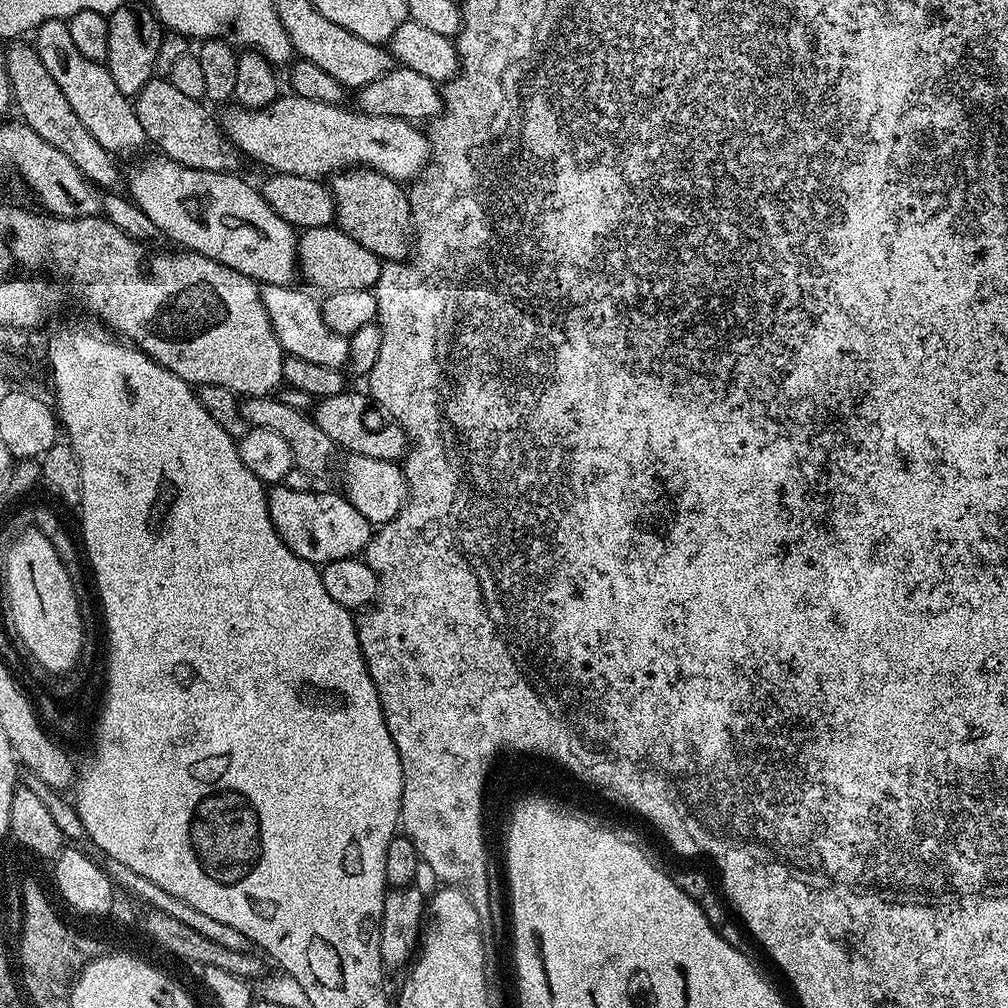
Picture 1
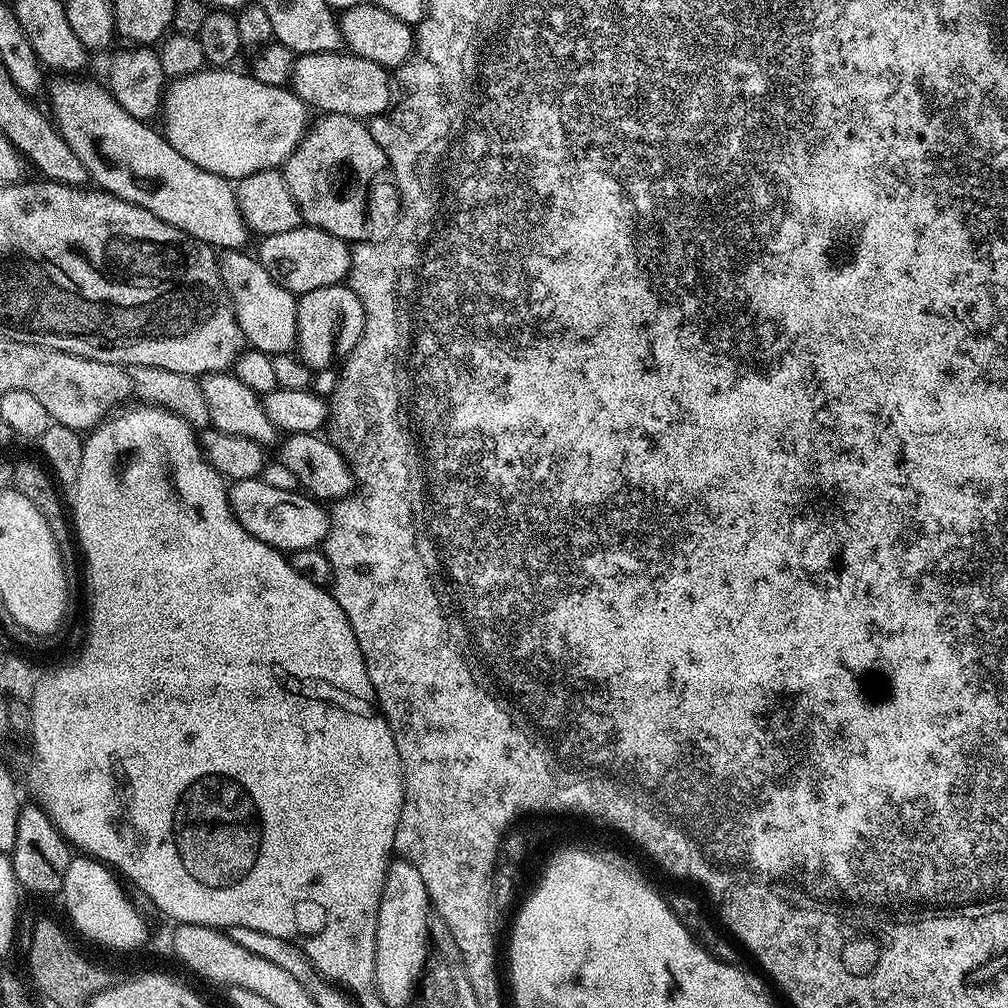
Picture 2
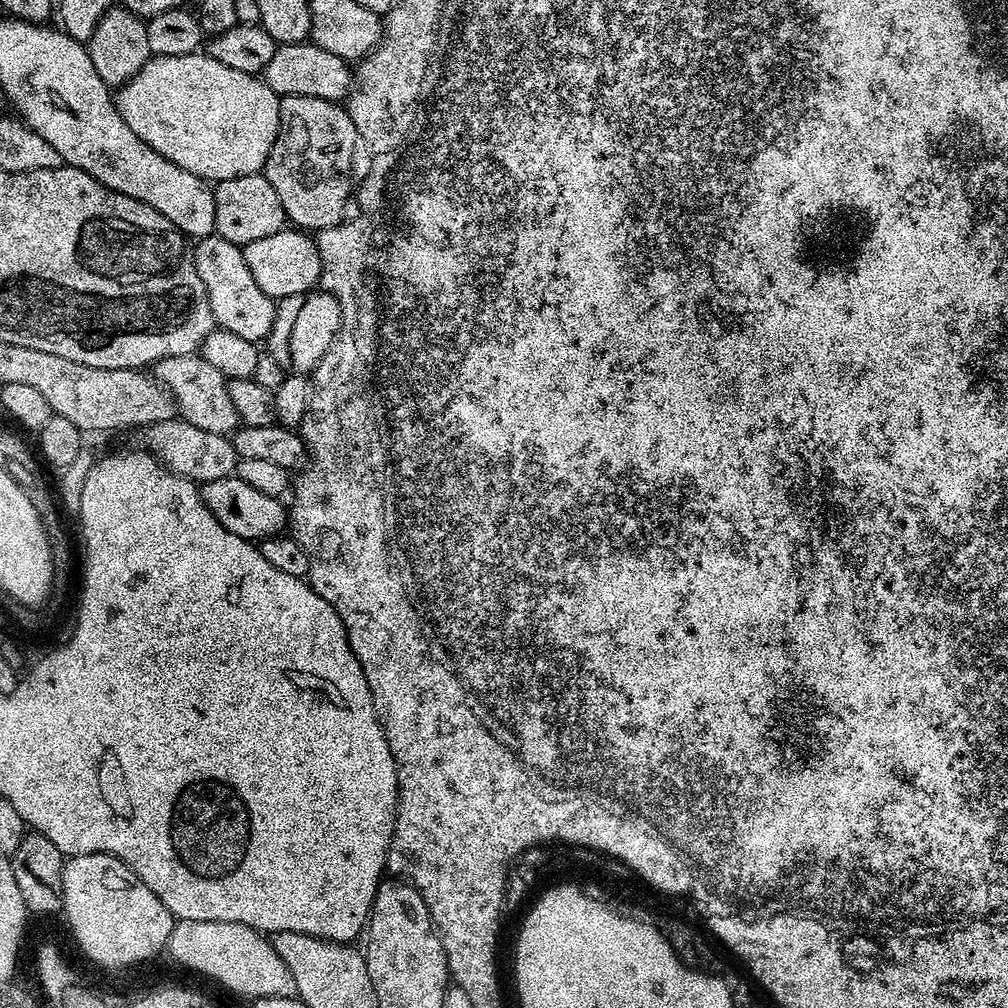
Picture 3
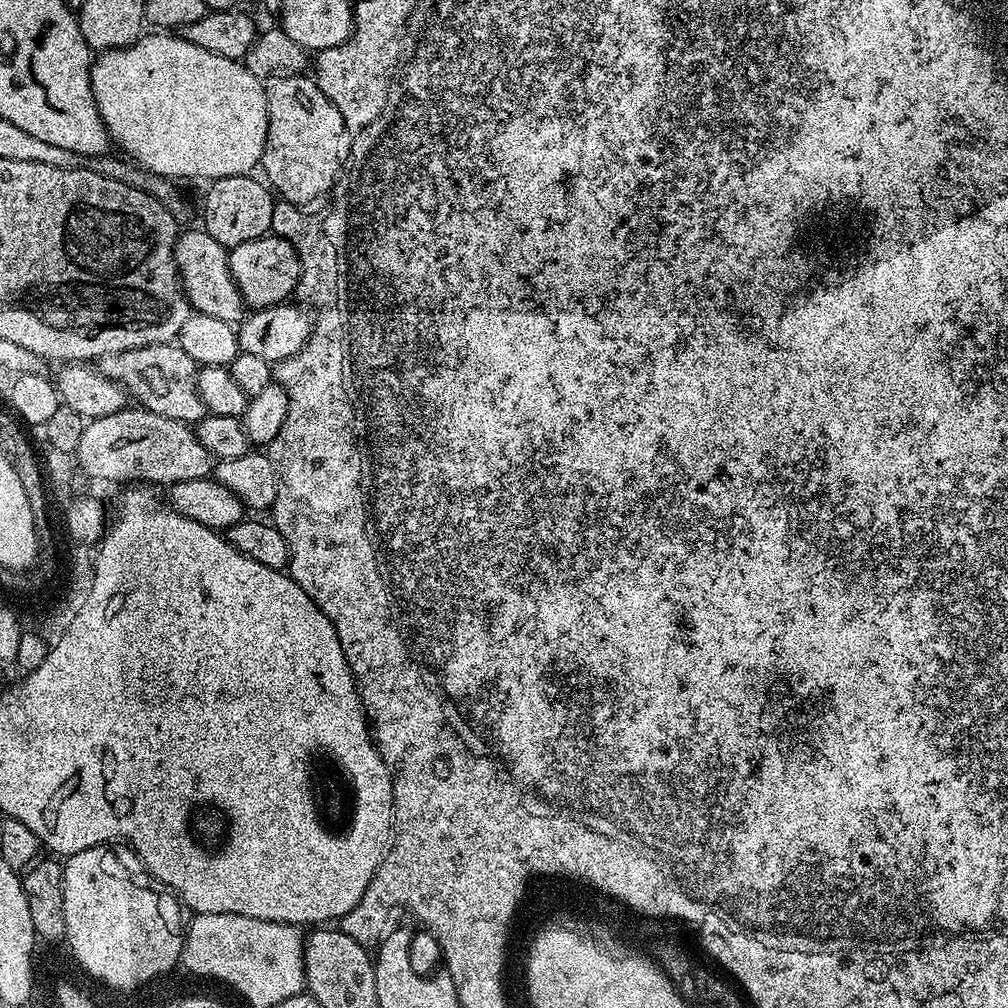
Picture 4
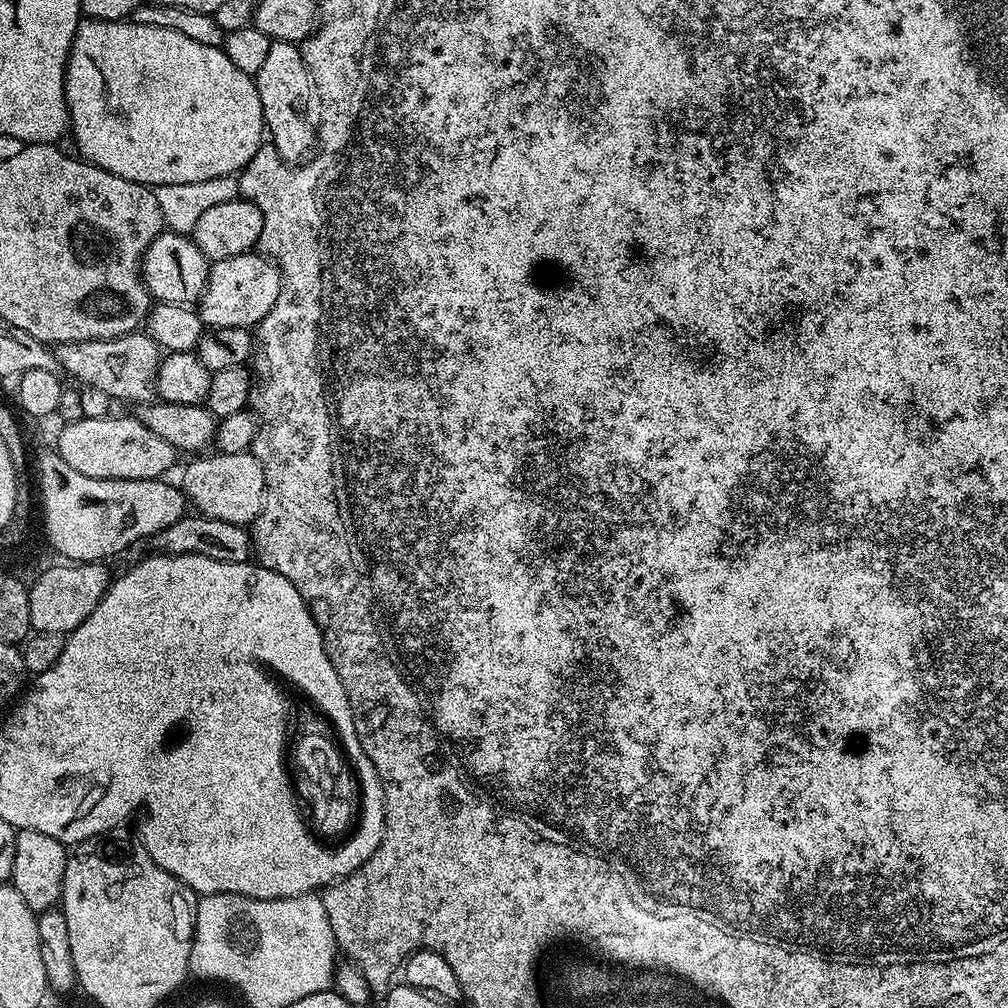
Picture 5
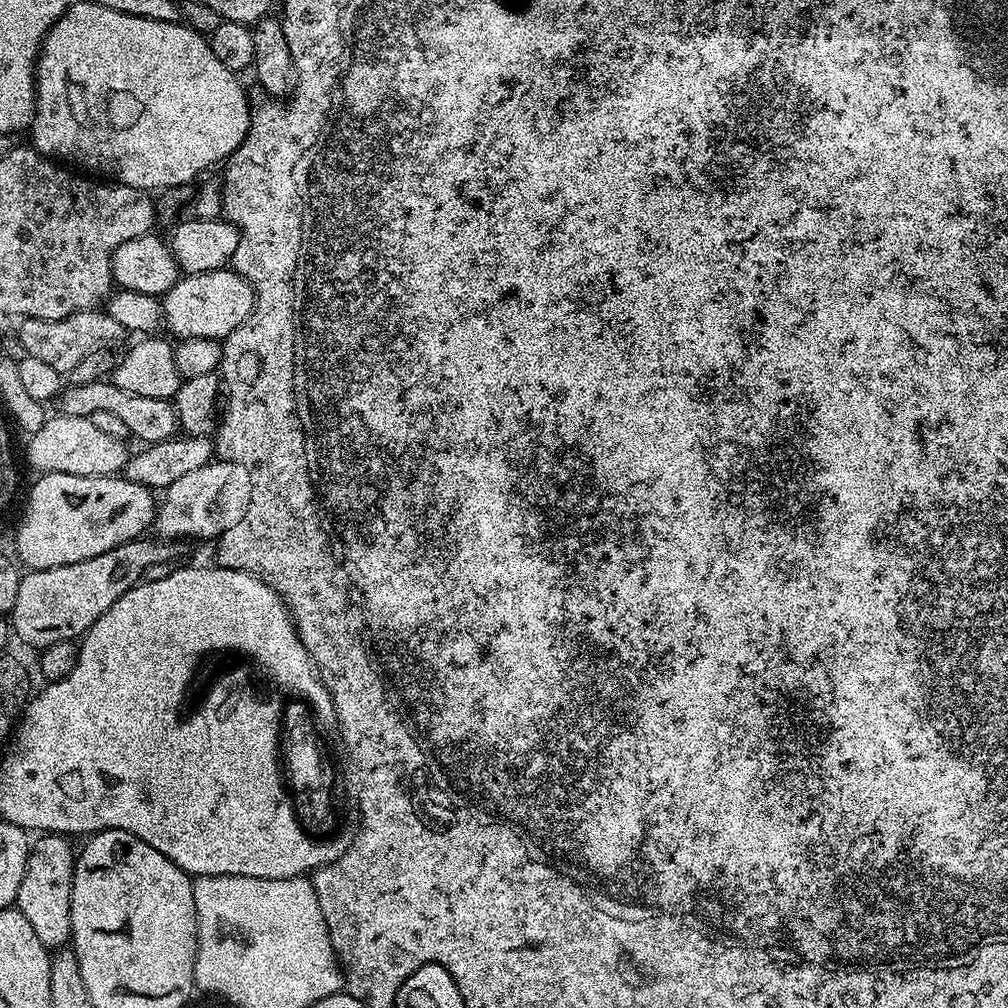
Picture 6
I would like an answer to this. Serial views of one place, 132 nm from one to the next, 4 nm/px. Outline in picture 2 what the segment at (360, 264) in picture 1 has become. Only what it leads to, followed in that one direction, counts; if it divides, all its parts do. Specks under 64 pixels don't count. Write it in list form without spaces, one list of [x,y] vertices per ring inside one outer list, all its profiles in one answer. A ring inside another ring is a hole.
[[[301,226],[294,230],[286,230],[286,234],[270,234],[259,241],[260,265],[286,290],[293,294],[318,290],[318,286],[342,284],[347,281],[348,271],[352,265],[352,248],[349,241],[334,238],[334,234],[326,234],[326,230]]]

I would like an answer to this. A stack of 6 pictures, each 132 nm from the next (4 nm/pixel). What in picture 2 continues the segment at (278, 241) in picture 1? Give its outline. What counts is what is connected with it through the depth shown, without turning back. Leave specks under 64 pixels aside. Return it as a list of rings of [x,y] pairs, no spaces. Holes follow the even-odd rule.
[[[78,78],[61,80],[64,81],[52,88],[51,115],[97,189],[150,210],[154,218],[170,222],[170,226],[217,250],[245,247],[250,229],[238,210],[236,189],[229,181],[202,170],[202,166],[194,166],[194,162],[170,146],[163,131],[155,132],[151,123],[126,114],[107,87],[82,84]]]

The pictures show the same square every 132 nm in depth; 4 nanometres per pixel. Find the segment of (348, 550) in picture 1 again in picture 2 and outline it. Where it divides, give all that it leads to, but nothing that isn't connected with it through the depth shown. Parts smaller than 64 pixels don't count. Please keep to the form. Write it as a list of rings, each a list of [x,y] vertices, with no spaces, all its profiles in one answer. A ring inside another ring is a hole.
[[[263,478],[235,481],[228,489],[231,506],[242,526],[258,542],[266,542],[272,548],[279,548],[291,554],[307,548],[320,548],[328,536],[330,512],[321,501],[297,490],[277,490],[266,486]]]

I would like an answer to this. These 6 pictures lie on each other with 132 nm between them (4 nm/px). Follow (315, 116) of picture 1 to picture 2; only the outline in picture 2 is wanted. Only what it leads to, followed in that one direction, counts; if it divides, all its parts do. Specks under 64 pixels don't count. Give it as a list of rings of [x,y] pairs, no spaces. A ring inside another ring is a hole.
[[[209,67],[189,76],[175,77],[167,85],[162,101],[162,118],[165,119],[162,131],[168,137],[170,146],[178,150],[194,166],[210,170],[210,174],[223,176],[229,182],[258,174],[262,170],[279,169],[290,158],[304,133],[310,127],[309,109],[303,104],[291,87],[266,86],[251,74],[244,76],[236,70]]]

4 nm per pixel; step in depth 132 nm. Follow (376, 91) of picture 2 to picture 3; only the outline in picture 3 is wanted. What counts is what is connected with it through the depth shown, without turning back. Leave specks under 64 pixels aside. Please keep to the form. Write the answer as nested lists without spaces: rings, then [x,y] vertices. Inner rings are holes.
[[[311,42],[279,45],[274,50],[274,58],[270,58],[270,63],[263,70],[262,79],[281,98],[309,96],[340,102],[354,87],[354,72],[349,61],[338,58],[338,54],[330,54],[330,50],[322,50],[322,46]]]

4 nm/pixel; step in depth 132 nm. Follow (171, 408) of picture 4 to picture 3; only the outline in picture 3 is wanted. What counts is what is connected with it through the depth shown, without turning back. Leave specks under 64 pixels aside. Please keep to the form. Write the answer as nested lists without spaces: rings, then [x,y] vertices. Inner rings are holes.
[[[204,355],[162,358],[151,365],[150,372],[163,388],[172,391],[179,419],[190,422],[190,426],[198,426],[198,430],[210,430],[210,434],[226,437],[231,437],[232,433],[241,427],[238,410],[234,402],[230,402],[228,380],[215,366],[206,362]]]

